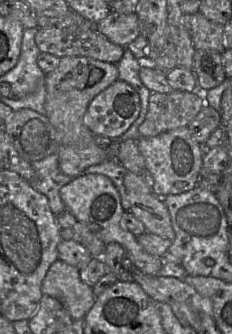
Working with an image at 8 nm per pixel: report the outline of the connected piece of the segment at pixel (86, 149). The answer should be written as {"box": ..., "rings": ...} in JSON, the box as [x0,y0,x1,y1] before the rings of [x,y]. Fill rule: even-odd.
{"box":[44,56,119,178],"rings":[[[83,56],[62,57],[58,67],[47,74],[44,115],[57,132],[58,165],[67,176],[75,178],[88,167],[112,158],[107,148],[96,144],[95,135],[84,123],[84,116],[90,102],[118,79],[119,72],[115,64]]]}

